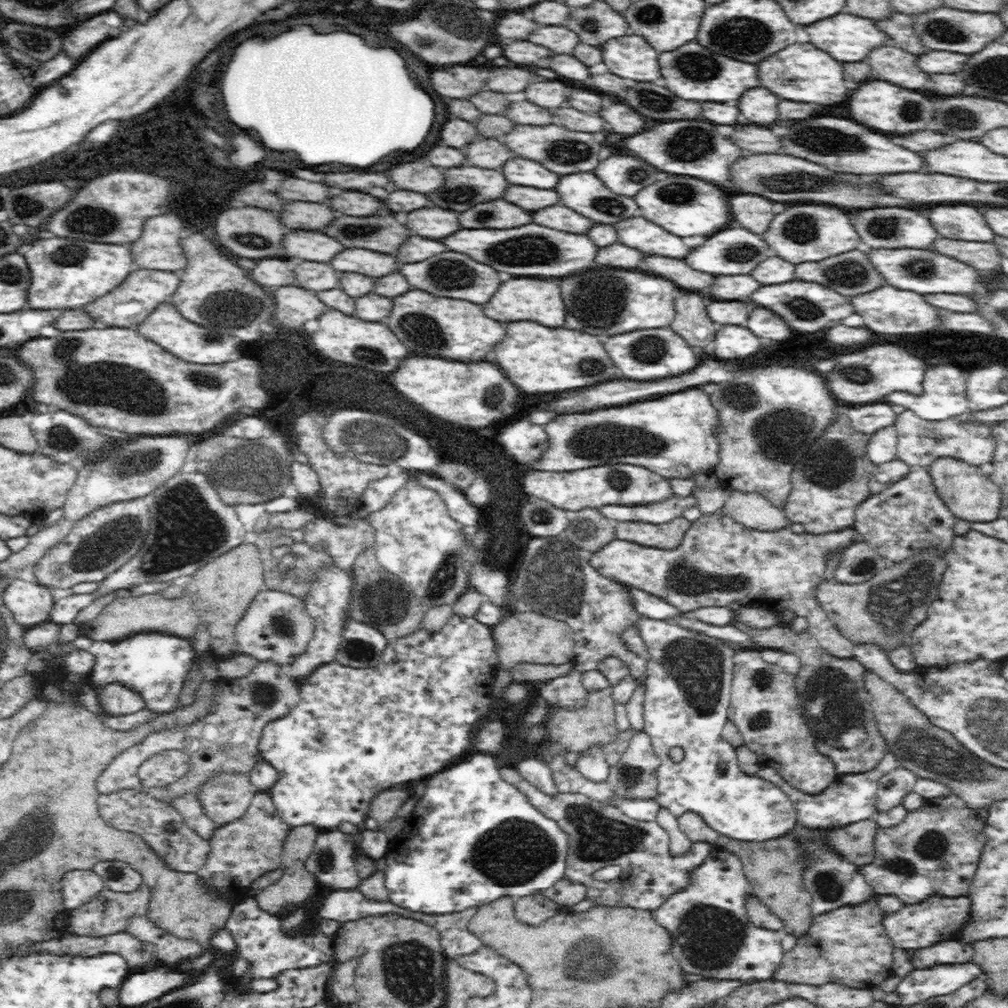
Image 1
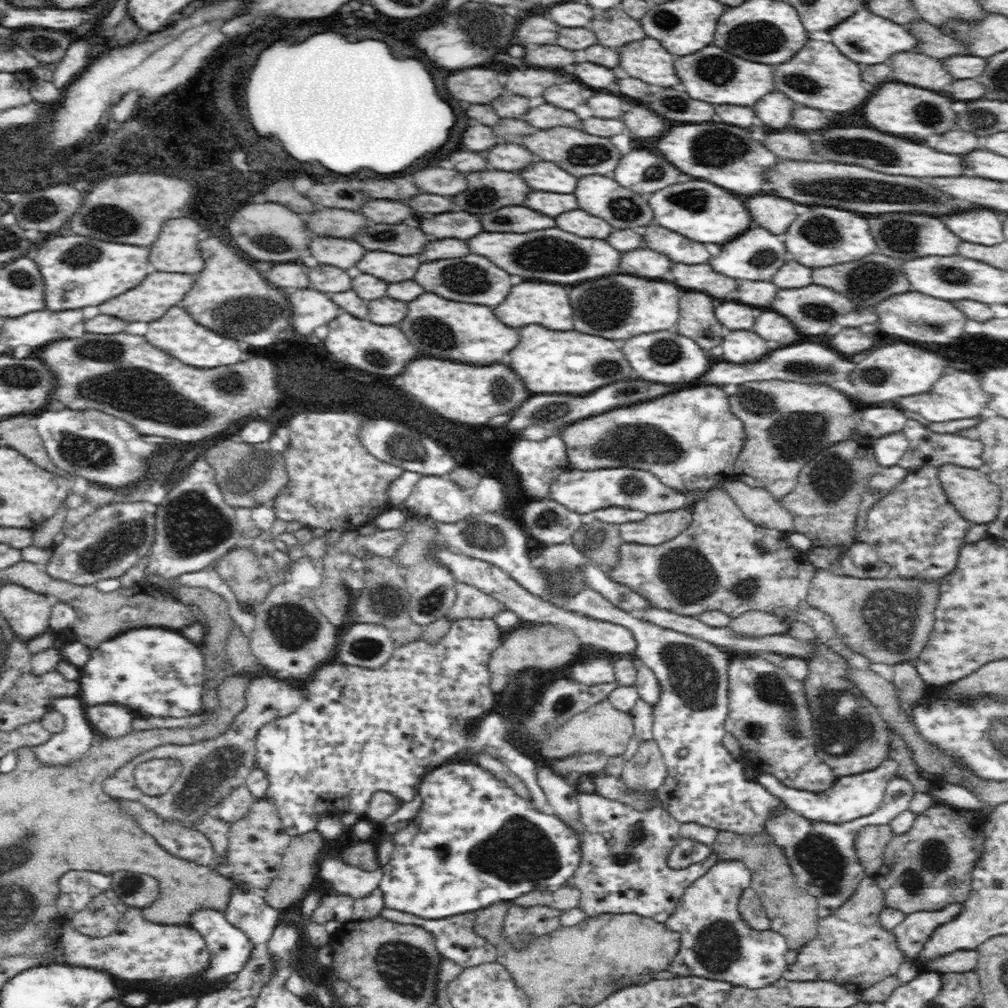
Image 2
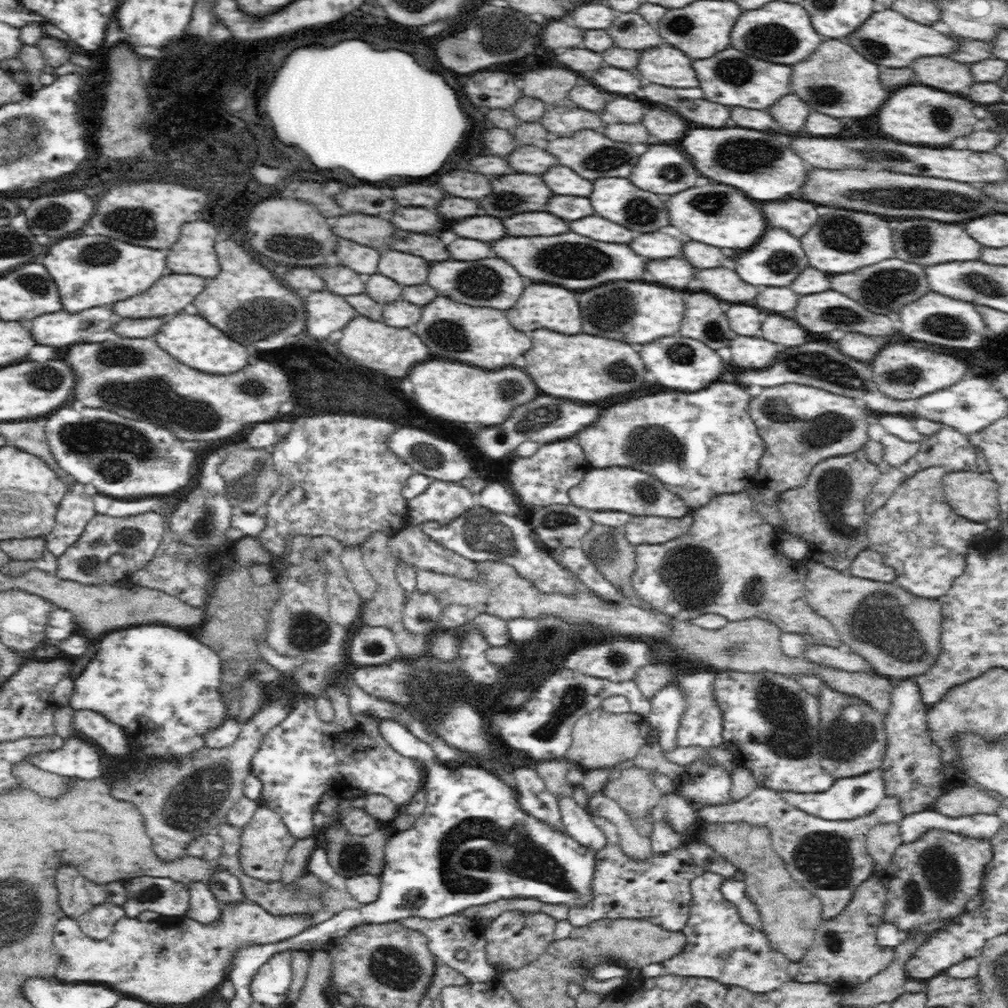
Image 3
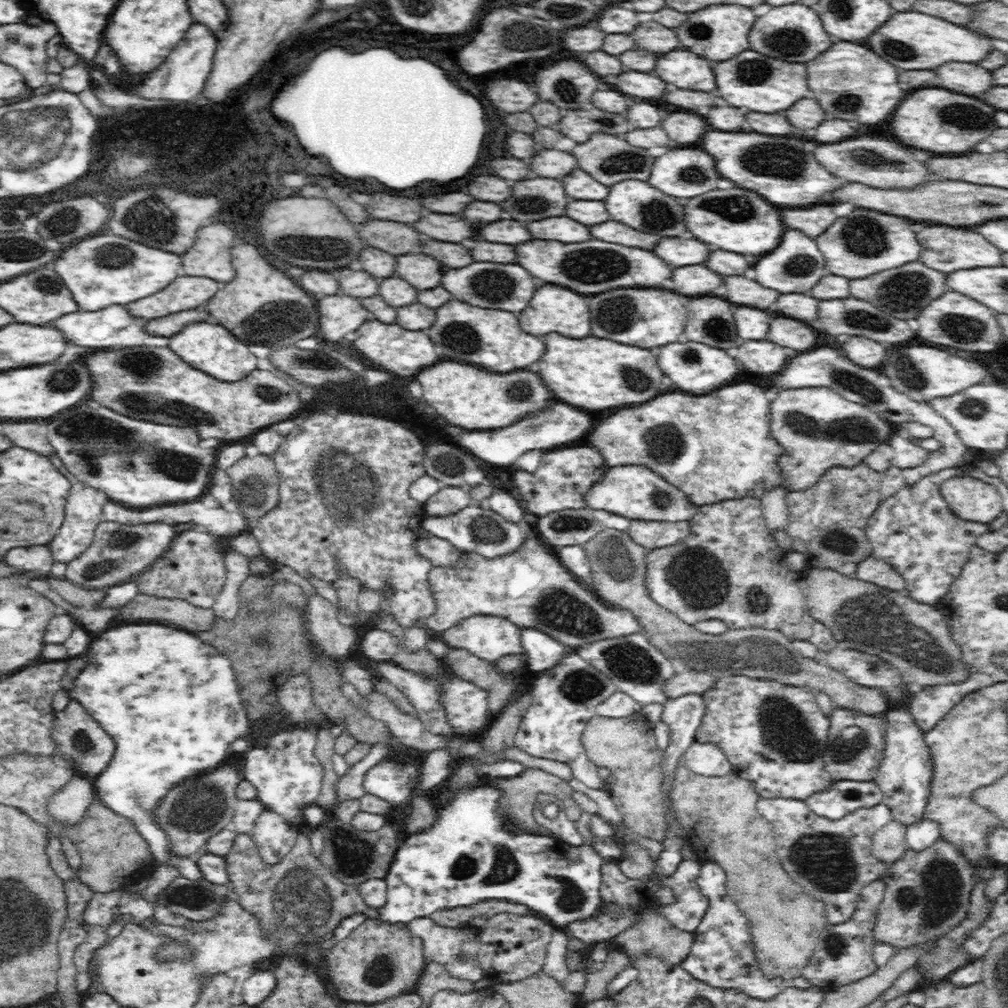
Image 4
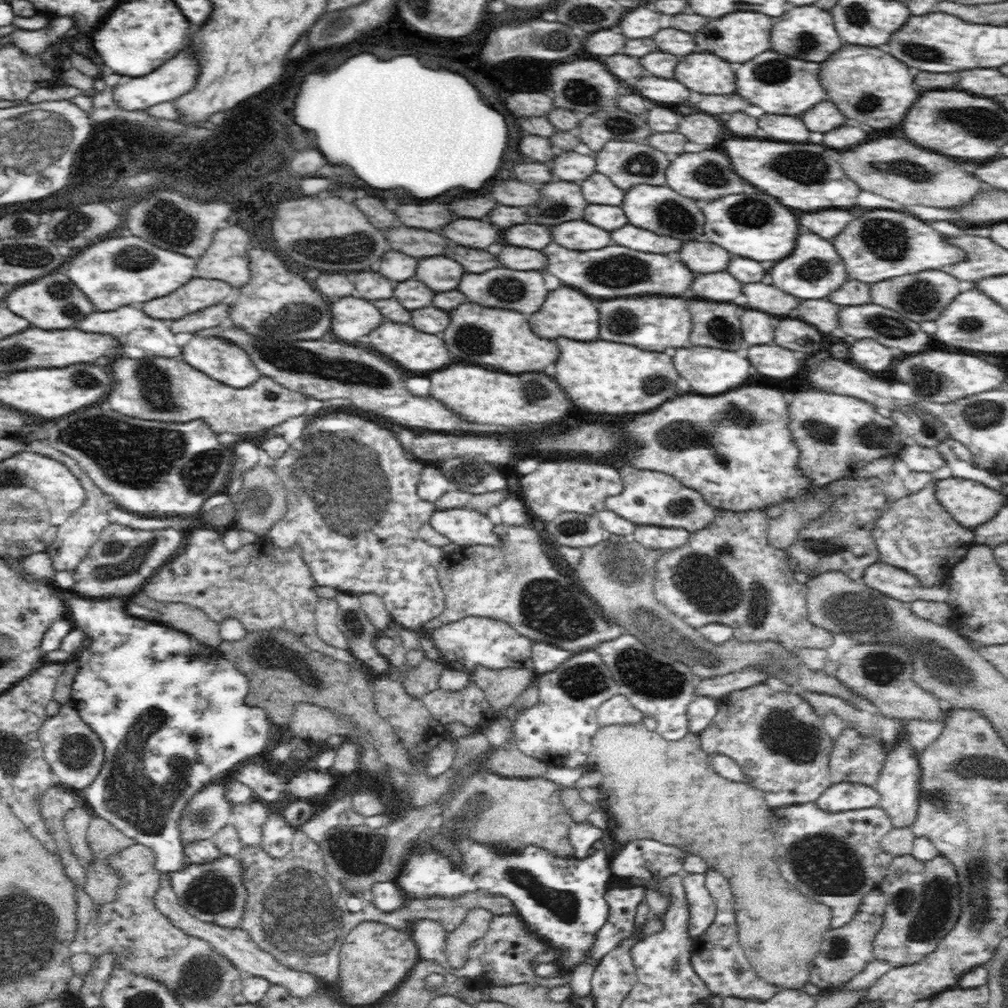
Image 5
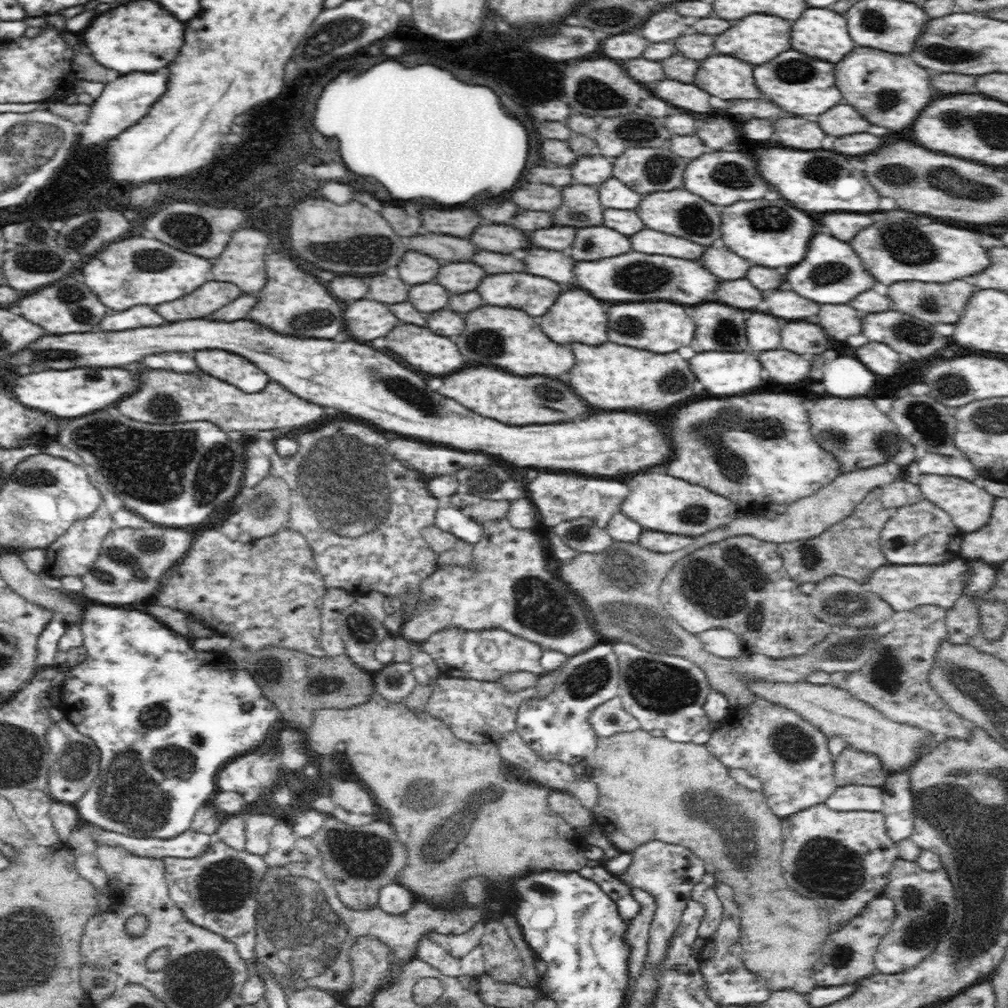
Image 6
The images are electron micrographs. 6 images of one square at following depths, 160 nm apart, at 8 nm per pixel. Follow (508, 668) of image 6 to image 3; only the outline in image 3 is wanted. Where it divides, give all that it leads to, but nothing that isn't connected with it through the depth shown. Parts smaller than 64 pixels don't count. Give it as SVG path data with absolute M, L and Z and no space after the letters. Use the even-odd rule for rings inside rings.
M488 613L476 615L470 622L453 630L453 633L457 634L458 637L468 636L470 632L477 632L490 647L513 644L507 621Z

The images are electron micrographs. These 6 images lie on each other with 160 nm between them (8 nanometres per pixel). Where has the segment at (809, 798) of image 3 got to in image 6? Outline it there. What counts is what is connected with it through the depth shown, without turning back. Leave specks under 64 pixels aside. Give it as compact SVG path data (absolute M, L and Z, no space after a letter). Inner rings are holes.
M850 784L837 787L825 805L835 812L881 812L884 809L884 792L881 787Z

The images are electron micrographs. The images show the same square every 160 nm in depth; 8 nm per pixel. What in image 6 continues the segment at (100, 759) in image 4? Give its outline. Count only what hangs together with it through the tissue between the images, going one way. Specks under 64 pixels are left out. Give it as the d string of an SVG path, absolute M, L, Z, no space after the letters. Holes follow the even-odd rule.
M67 719L58 724L50 723L45 738L50 747L47 794L50 795L53 802L75 806L90 790L93 780L98 776L100 752L93 740L81 735Z

